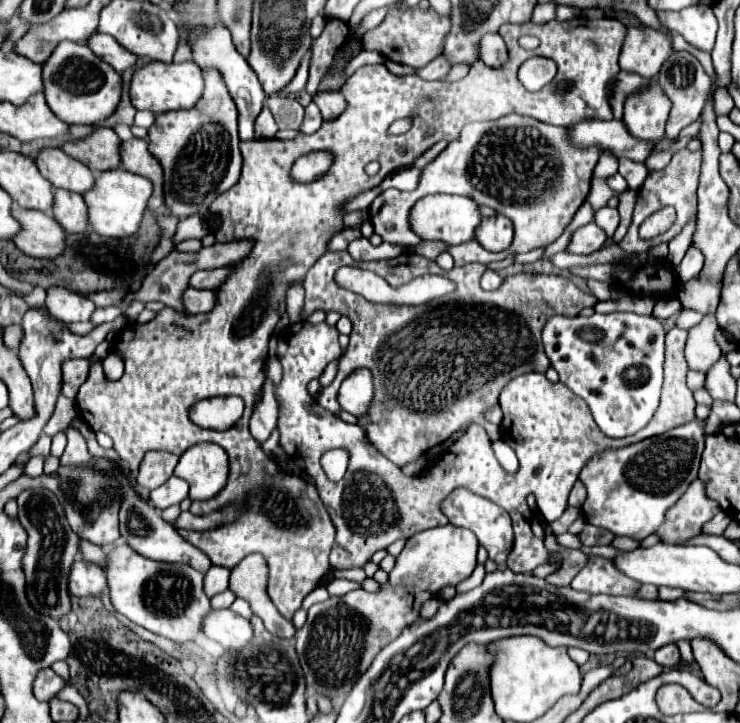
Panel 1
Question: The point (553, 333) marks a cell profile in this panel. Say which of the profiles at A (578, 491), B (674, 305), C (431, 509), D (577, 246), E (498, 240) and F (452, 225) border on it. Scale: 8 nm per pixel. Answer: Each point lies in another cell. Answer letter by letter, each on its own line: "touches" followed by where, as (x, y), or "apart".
A: apart
B: touches (656, 317)
C: touches (593, 416)
D: apart
E: apart
F: apart

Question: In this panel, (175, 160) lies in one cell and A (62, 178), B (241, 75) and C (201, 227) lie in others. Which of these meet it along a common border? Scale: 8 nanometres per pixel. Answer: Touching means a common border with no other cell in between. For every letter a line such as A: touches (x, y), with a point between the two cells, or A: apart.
A: apart
B: touches (230, 96)
C: touches (192, 215)

